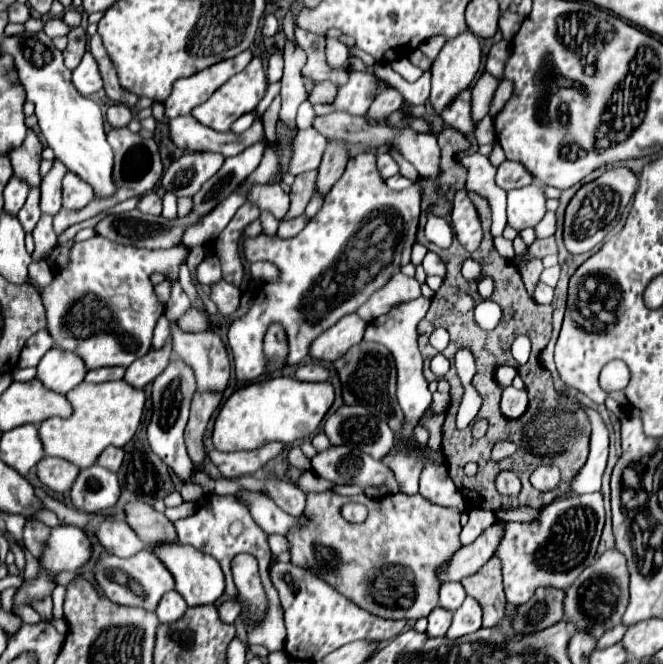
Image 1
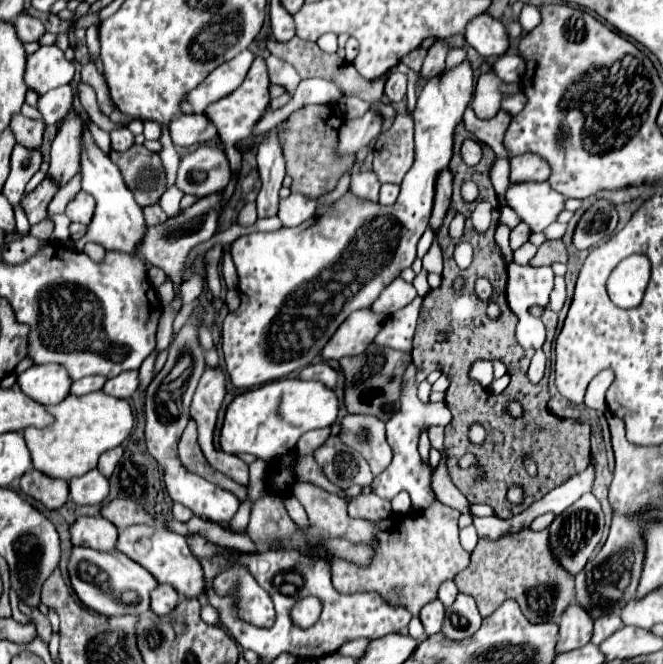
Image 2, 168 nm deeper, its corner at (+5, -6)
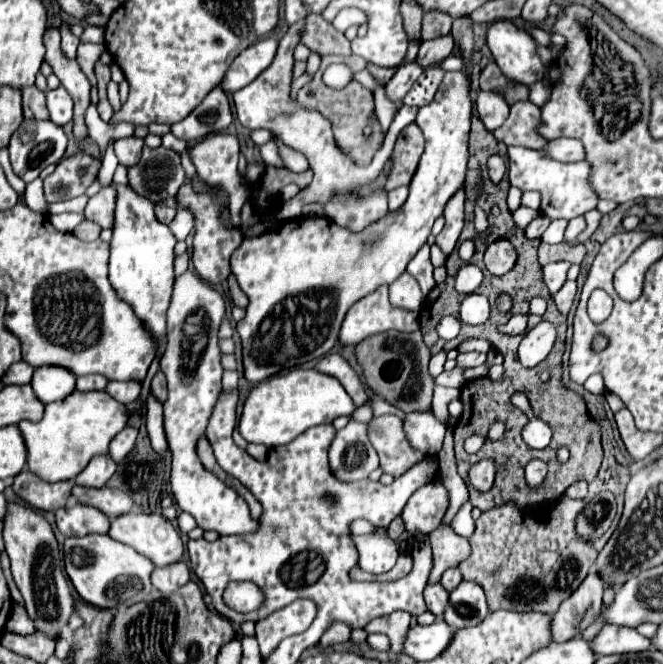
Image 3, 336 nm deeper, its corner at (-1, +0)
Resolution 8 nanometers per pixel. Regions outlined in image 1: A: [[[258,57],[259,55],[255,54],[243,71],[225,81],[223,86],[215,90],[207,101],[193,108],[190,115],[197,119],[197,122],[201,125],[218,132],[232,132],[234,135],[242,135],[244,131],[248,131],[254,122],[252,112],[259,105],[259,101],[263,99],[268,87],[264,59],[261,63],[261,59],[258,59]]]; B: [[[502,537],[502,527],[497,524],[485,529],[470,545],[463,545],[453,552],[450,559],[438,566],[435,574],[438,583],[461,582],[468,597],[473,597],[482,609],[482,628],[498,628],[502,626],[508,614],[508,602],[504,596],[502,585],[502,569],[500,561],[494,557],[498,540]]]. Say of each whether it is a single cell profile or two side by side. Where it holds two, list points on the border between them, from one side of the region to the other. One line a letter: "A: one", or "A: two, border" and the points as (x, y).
A: two, border (251, 112), (242, 114), (231, 125), (230, 131)
B: two, border (493, 557), (474, 574), (463, 578), (461, 581)

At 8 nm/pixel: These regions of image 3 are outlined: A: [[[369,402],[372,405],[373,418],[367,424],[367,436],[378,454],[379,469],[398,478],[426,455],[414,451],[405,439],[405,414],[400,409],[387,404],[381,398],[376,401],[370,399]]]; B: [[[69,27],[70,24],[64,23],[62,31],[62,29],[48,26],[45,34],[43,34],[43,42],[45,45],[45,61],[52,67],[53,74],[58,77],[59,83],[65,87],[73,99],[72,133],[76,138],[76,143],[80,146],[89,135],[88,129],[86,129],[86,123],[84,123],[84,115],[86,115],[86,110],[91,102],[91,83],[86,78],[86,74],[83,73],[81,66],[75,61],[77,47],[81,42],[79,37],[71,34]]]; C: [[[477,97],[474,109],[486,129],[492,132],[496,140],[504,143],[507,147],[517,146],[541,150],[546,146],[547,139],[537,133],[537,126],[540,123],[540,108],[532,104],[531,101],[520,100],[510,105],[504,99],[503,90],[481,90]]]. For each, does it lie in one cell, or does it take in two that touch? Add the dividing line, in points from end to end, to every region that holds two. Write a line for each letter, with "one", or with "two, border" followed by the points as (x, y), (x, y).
A: two, border (373, 417), (384, 413), (392, 413), (402, 418)
B: two, border (63, 31), (60, 36), (60, 50), (66, 57), (74, 60)
C: two, border (510, 105), (508, 107), (508, 114), (502, 124), (491, 131)

